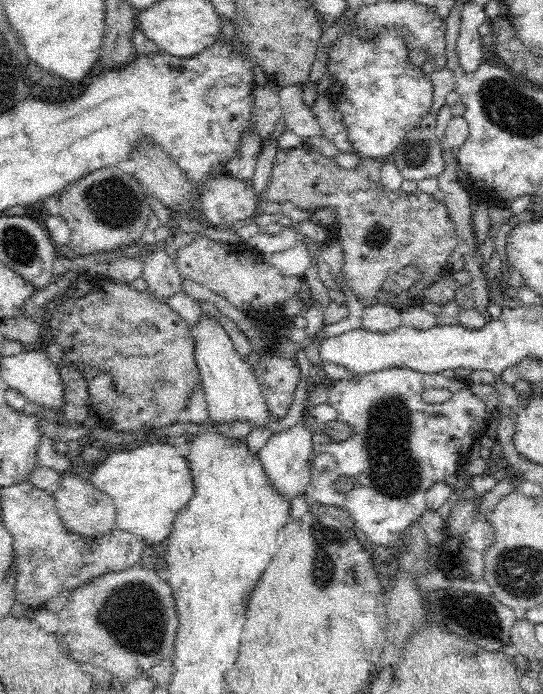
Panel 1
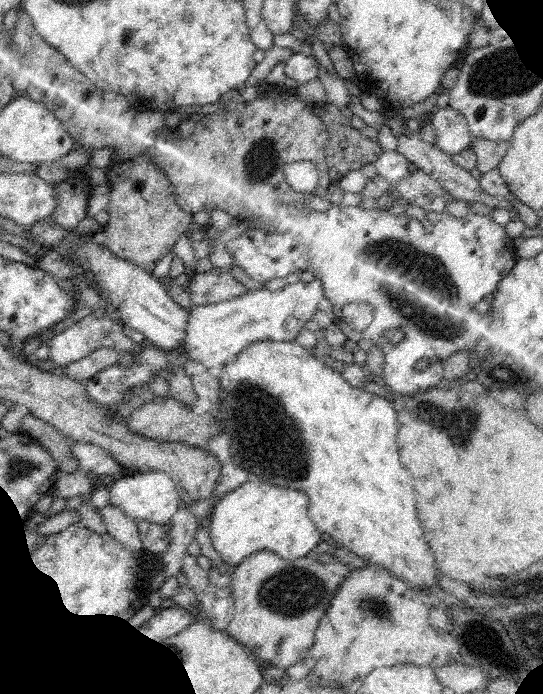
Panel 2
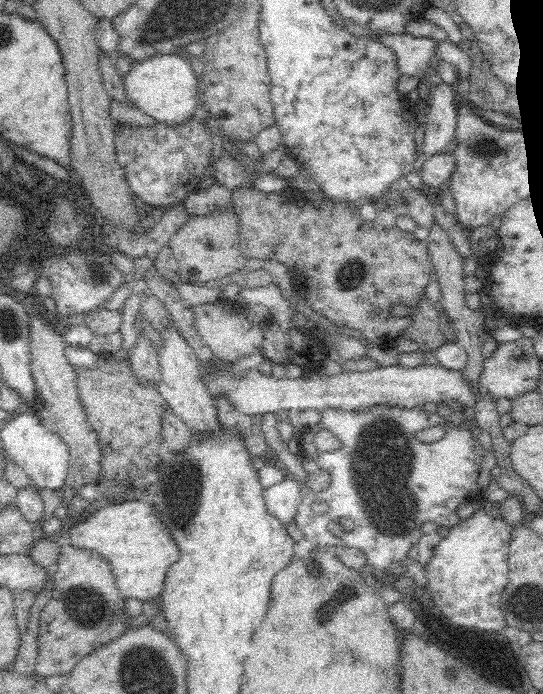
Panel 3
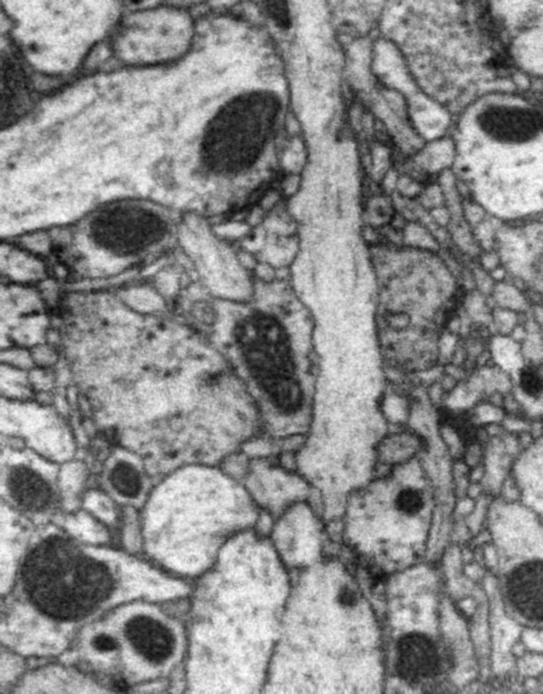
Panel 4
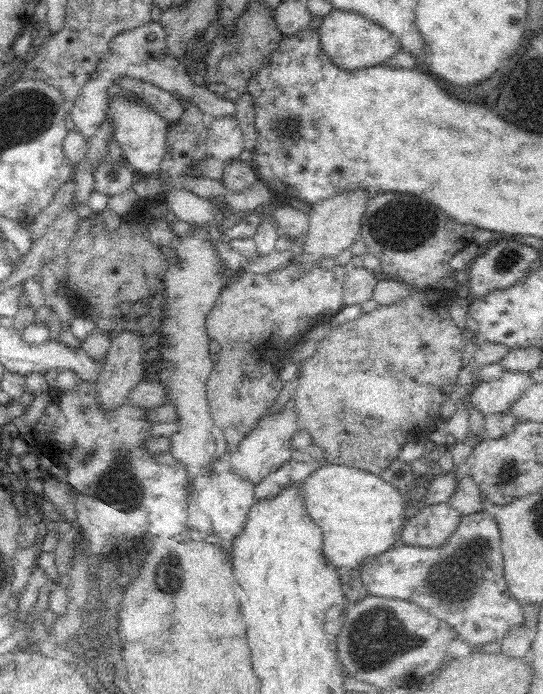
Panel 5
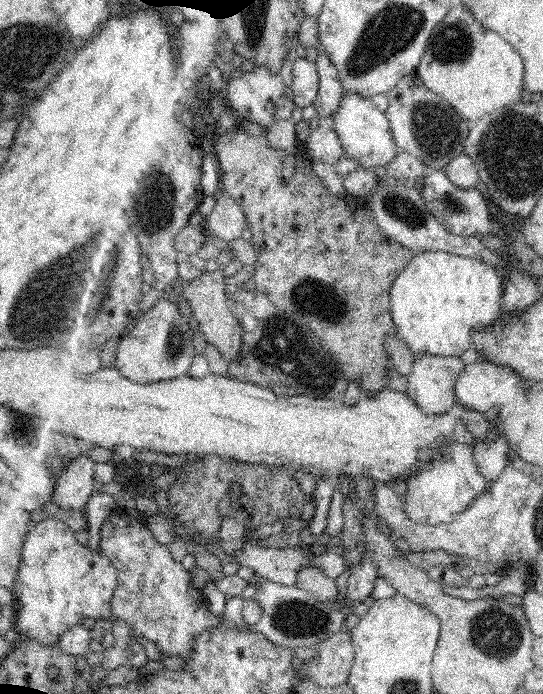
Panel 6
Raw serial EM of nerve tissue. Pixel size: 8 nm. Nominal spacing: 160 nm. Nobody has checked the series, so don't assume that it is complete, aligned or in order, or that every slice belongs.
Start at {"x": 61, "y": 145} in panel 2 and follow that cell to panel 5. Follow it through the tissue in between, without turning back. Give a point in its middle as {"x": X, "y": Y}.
{"x": 354, "y": 42}

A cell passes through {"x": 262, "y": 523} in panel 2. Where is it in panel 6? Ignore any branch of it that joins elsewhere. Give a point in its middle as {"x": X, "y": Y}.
{"x": 439, "y": 301}

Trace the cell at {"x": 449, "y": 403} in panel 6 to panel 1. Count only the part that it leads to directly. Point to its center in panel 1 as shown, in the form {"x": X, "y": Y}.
{"x": 232, "y": 392}

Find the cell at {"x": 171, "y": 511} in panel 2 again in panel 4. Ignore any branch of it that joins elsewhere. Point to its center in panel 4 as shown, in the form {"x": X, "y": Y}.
{"x": 7, "y": 381}

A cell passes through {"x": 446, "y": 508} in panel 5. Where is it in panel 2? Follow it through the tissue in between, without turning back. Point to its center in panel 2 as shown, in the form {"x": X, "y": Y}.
{"x": 278, "y": 603}

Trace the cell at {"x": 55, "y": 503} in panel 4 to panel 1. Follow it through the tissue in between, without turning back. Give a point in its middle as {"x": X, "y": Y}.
{"x": 6, "y": 444}

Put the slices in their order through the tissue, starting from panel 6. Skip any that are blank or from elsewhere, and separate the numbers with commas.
6, 4, 5, 1, 3, 2

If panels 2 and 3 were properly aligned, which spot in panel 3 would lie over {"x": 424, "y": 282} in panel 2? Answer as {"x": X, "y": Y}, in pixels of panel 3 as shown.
{"x": 400, "y": 469}

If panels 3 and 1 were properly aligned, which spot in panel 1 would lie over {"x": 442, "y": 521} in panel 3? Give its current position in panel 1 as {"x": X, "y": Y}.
{"x": 446, "y": 483}

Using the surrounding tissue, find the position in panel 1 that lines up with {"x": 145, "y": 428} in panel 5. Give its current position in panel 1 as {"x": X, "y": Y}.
{"x": 369, "y": 412}

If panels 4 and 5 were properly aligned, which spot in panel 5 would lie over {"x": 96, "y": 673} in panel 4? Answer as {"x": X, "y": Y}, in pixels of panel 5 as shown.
{"x": 430, "y": 668}

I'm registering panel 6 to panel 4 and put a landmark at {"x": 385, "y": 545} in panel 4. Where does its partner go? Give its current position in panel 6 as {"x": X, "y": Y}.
{"x": 460, "y": 477}

